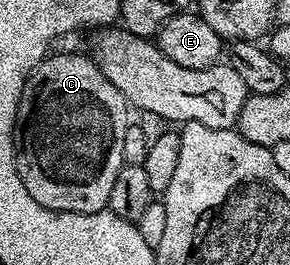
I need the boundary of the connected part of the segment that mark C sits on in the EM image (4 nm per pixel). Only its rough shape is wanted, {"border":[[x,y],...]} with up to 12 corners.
{"border":[[55,53],[16,112],[42,207],[108,208],[130,106],[91,56]]}

